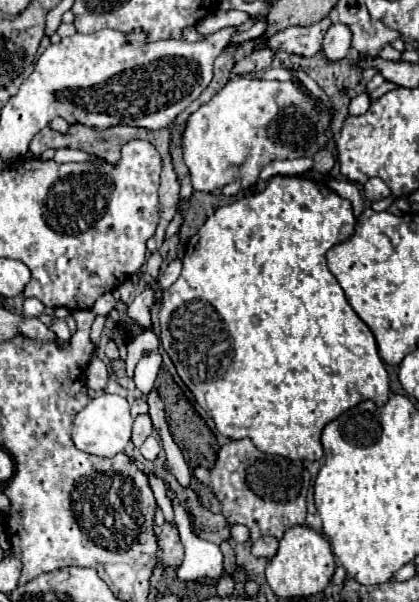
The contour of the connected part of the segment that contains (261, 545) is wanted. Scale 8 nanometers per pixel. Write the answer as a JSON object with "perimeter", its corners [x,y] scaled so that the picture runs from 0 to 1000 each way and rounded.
{"perimeter":[[[630,890],[630,897],[616,897],[601,904],[601,920],[606,924],[630,924],[630,927],[649,927],[663,914],[663,897],[649,890]]]}

